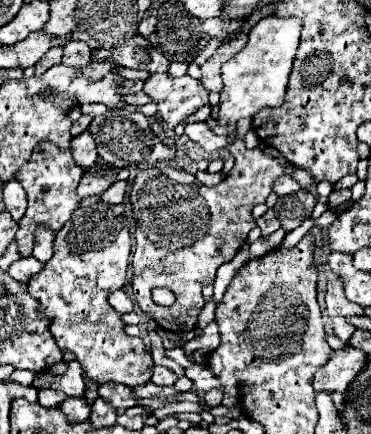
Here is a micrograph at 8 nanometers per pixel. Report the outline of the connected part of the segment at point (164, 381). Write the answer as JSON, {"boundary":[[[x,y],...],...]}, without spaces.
{"boundary":[[[156,366],[154,374],[152,374],[152,382],[158,384],[158,386],[174,386],[176,380],[178,380],[178,376],[164,366]]]}

